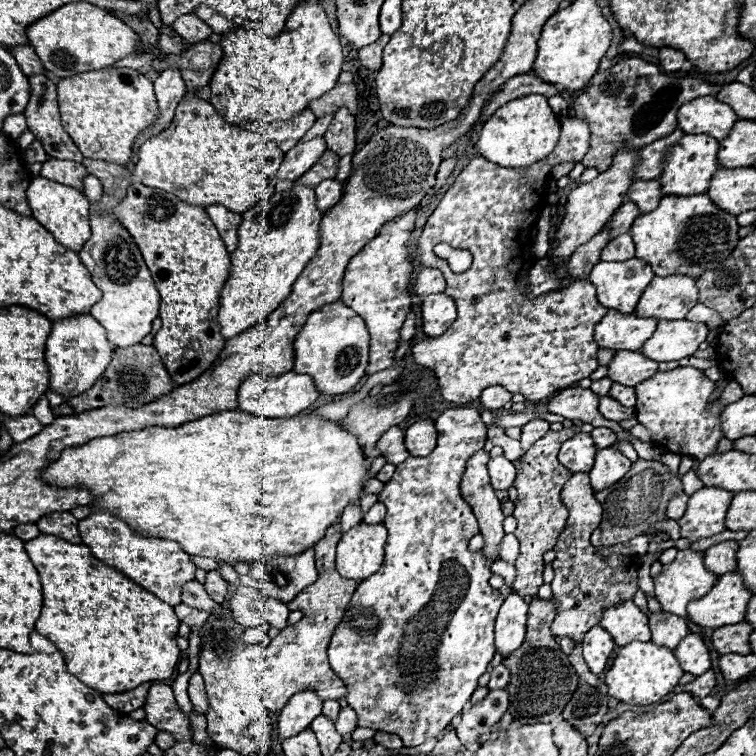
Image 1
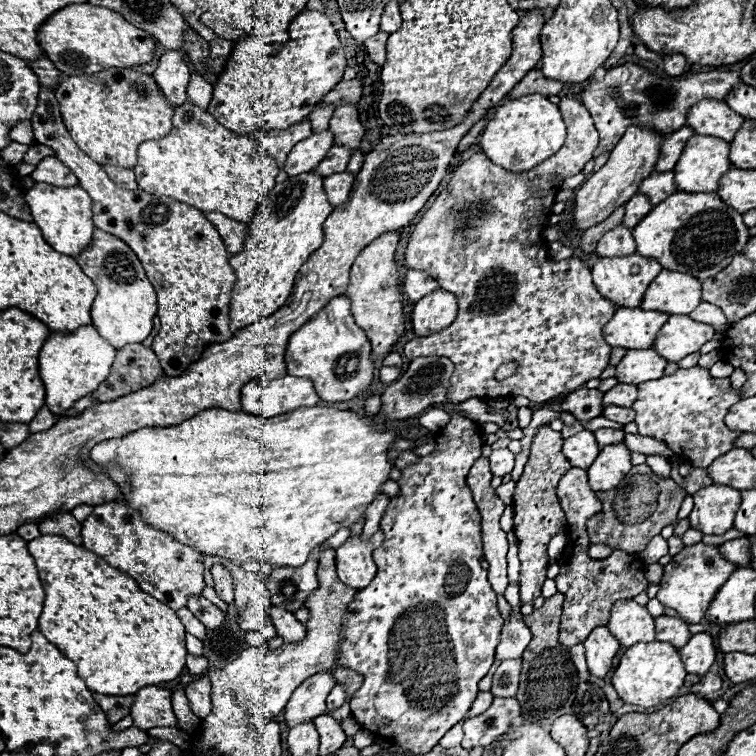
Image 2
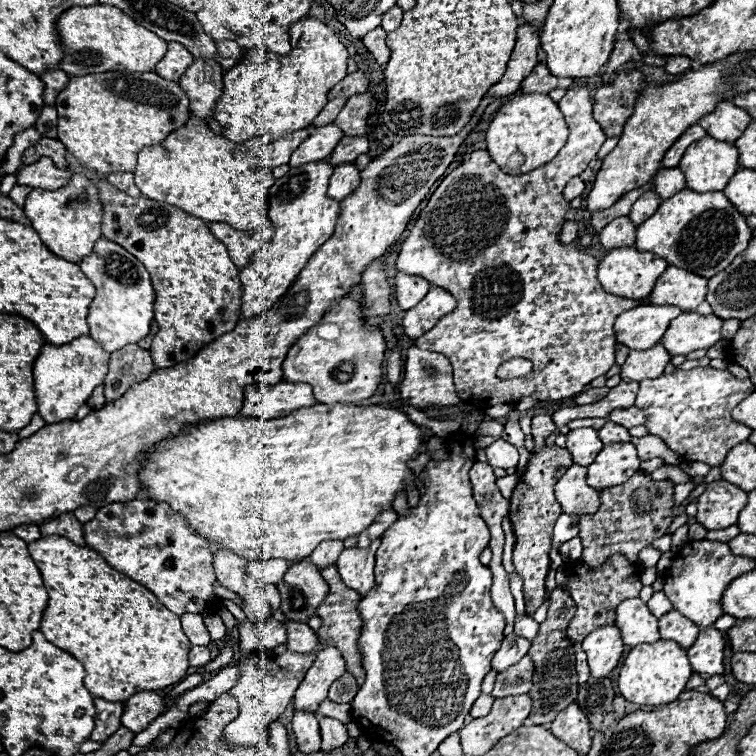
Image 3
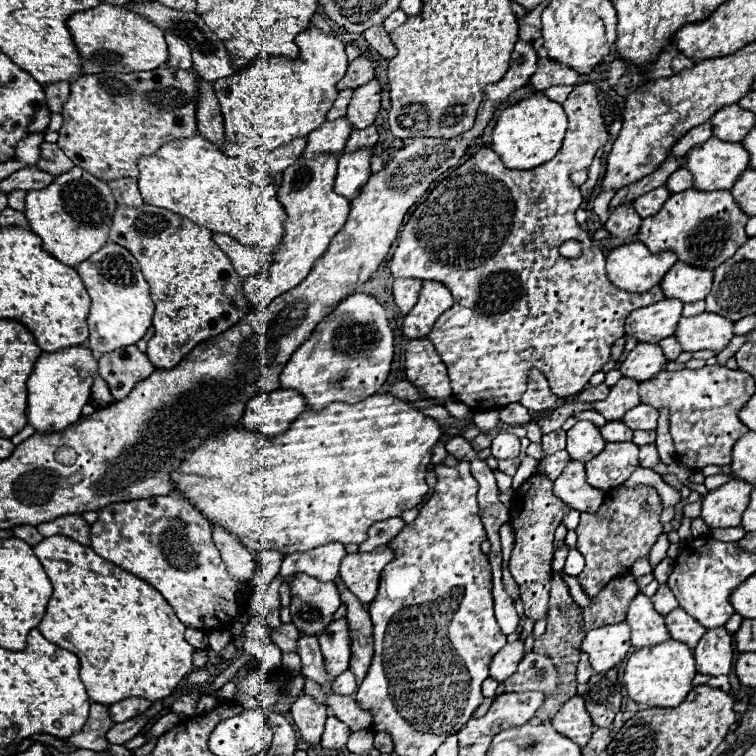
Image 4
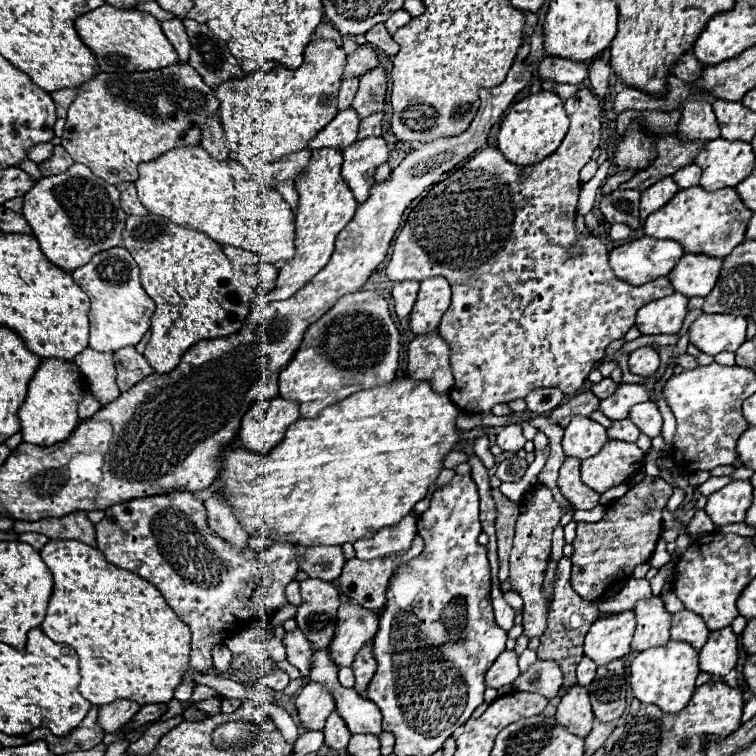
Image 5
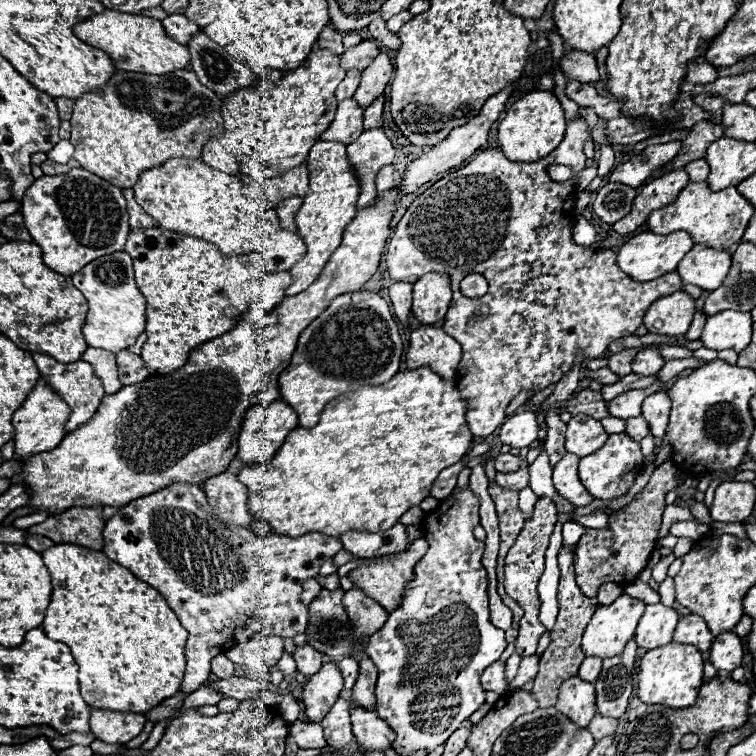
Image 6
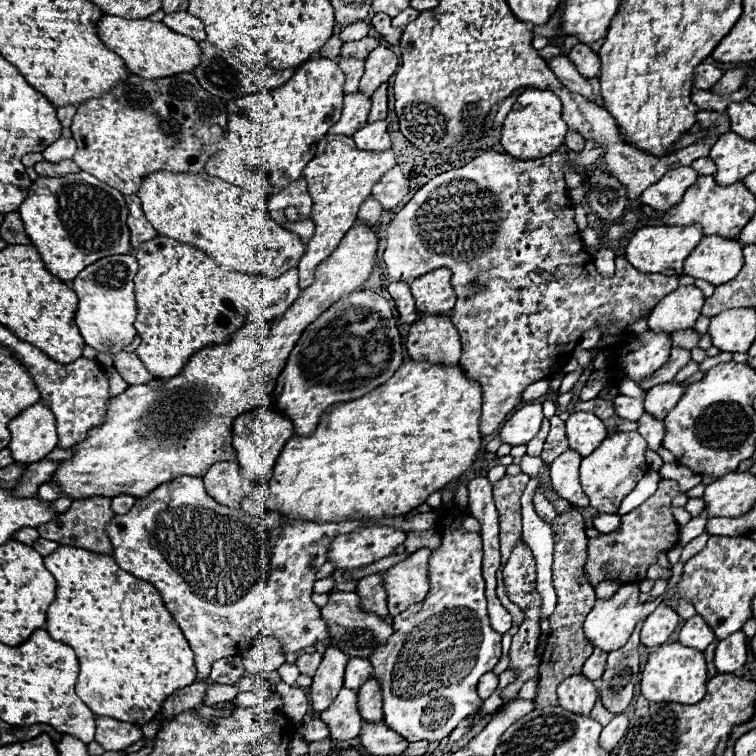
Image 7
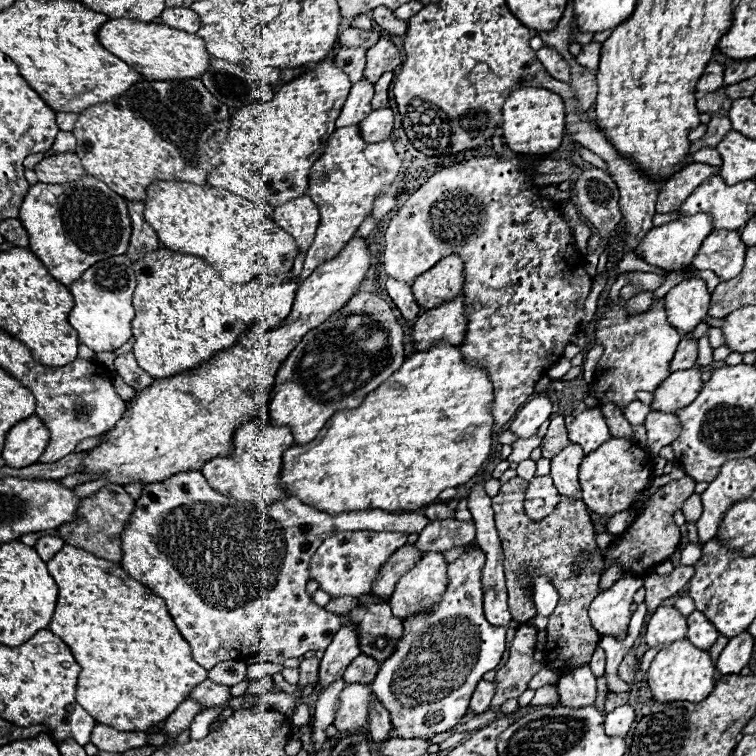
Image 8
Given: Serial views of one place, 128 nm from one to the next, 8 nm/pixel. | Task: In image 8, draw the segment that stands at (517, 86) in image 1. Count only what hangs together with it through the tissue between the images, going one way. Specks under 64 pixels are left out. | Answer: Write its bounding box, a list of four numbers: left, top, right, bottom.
[576,42,602,70]

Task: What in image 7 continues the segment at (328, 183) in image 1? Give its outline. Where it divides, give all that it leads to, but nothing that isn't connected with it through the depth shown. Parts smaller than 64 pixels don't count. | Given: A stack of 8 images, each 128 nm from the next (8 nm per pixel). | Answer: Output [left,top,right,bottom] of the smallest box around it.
[354,120,390,226]

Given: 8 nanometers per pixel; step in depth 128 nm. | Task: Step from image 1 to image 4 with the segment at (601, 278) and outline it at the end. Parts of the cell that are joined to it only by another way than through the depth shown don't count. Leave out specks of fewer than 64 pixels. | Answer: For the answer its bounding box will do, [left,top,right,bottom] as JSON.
[606,242,678,294]

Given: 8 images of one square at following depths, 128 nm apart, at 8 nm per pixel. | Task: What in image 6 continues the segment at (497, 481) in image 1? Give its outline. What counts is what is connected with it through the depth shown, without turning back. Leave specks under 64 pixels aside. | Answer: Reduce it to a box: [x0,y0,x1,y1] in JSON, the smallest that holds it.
[498,410,538,448]

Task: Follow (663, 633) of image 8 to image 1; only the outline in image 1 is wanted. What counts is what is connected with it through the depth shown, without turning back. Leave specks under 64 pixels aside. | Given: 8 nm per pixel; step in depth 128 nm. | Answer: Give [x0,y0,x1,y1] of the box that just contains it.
[600,600,652,646]

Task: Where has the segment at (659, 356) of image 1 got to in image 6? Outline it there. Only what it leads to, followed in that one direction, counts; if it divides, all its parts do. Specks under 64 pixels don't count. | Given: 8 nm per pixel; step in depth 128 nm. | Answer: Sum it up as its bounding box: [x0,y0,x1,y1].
[702,310,752,352]

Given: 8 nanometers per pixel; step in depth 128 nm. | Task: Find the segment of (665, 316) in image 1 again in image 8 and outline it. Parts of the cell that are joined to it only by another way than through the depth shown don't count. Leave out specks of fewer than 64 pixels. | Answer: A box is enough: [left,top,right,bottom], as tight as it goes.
[692,230,746,282]

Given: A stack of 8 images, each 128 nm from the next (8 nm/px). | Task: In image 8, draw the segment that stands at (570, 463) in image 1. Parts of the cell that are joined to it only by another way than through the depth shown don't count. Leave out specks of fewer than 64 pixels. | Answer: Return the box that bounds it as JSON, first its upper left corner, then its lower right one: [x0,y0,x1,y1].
[568,408,612,454]

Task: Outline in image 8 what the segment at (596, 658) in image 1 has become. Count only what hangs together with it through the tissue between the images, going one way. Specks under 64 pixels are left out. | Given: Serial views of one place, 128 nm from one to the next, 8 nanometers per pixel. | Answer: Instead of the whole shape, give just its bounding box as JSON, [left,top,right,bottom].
[588,574,642,636]

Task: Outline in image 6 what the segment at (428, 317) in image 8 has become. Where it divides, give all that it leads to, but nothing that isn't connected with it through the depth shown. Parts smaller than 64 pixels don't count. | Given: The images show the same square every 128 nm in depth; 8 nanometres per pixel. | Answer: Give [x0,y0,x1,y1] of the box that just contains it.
[406,324,462,380]

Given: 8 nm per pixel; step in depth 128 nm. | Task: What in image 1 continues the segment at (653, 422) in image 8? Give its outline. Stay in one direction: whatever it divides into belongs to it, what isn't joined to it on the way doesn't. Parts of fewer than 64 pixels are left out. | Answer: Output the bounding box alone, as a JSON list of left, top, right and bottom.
[590,428,618,450]

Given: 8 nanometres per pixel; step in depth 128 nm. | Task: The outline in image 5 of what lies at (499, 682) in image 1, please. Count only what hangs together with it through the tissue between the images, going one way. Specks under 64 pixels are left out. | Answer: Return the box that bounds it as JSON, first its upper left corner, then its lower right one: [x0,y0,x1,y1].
[516,660,562,698]

